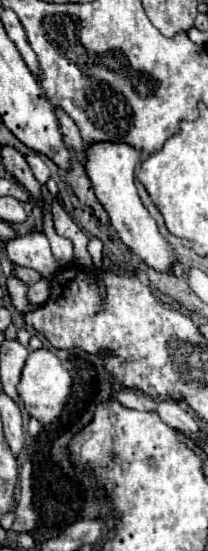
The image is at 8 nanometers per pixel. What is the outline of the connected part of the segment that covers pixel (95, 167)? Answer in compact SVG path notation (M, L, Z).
M94 142L86 146L86 174L92 182L94 194L104 206L104 210L110 216L112 226L116 228L122 242L136 252L148 266L160 272L172 270L174 264L174 250L168 244L168 240L158 232L156 220L148 214L144 204L140 202L136 184L134 184L134 170L136 162L140 160L140 150L134 150L134 146L124 142Z

